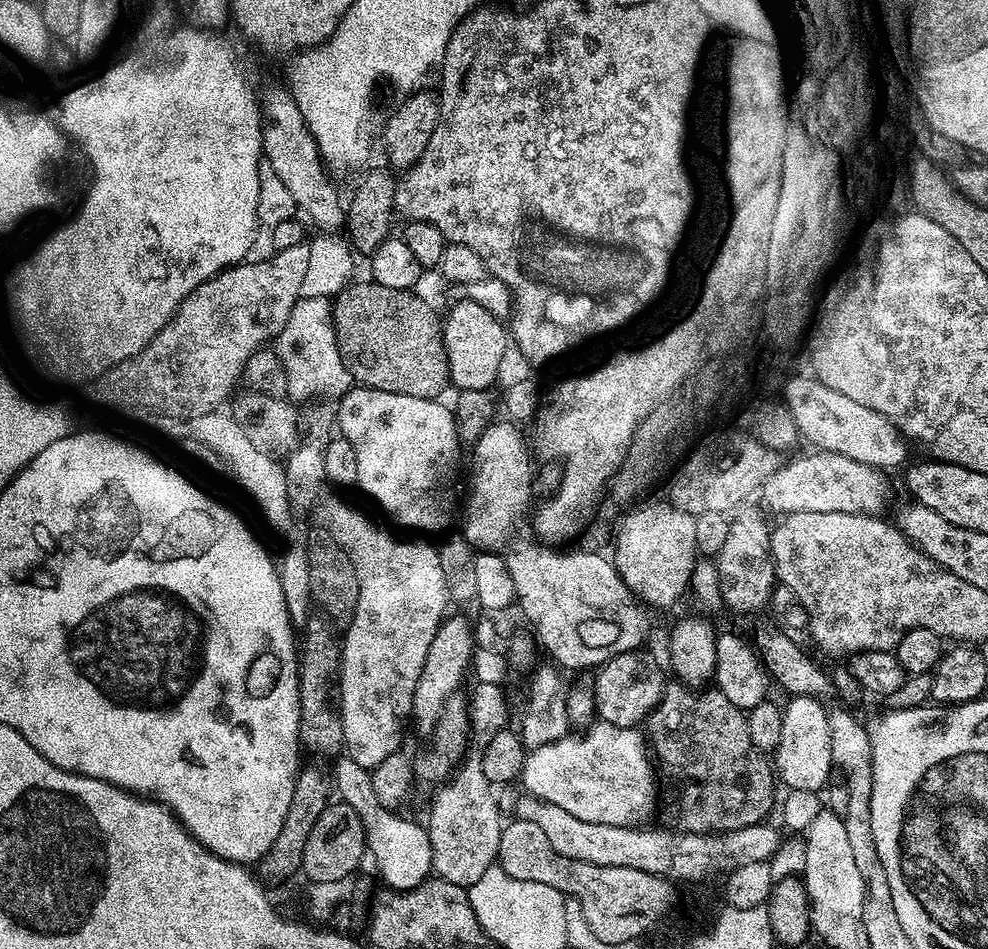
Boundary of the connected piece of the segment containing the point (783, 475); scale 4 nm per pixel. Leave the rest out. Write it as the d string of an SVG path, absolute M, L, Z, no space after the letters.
M813 451L813 456L804 456L793 464L785 463L778 469L763 486L762 497L764 504L776 515L776 518L793 516L795 512L845 512L859 516L874 516L883 513L884 503L888 500L888 492L884 489L885 473L881 469L864 465L862 462L852 461L840 453Z

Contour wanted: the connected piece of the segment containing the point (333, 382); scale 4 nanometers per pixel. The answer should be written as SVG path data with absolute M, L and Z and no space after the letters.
M304 298L295 304L289 321L274 341L274 350L286 370L288 396L296 402L308 400L331 388L335 394L351 387L352 379L343 366L332 320L332 304L327 298Z

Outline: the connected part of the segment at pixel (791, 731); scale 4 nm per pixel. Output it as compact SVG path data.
M798 696L791 697L789 701L782 710L782 730L774 750L774 770L787 789L817 793L829 783L828 776L832 771L832 751L829 748L831 721L817 697Z

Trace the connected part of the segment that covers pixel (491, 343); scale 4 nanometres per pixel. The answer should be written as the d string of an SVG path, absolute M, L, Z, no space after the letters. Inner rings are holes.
M467 298L460 301L442 320L445 356L448 359L448 379L456 383L457 389L491 389L500 372L500 363L504 360L504 351L510 348L510 336L502 325L501 317L490 314L478 302Z

